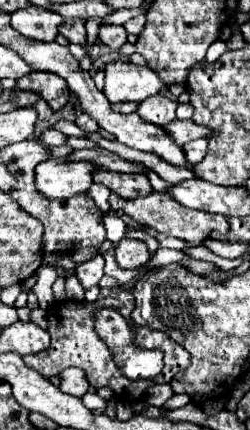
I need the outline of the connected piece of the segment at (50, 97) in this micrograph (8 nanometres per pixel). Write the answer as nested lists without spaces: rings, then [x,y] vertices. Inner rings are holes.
[[[29,72],[27,76],[17,80],[17,90],[37,92],[51,106],[51,110],[61,110],[69,100],[69,88],[65,80],[51,72]]]

